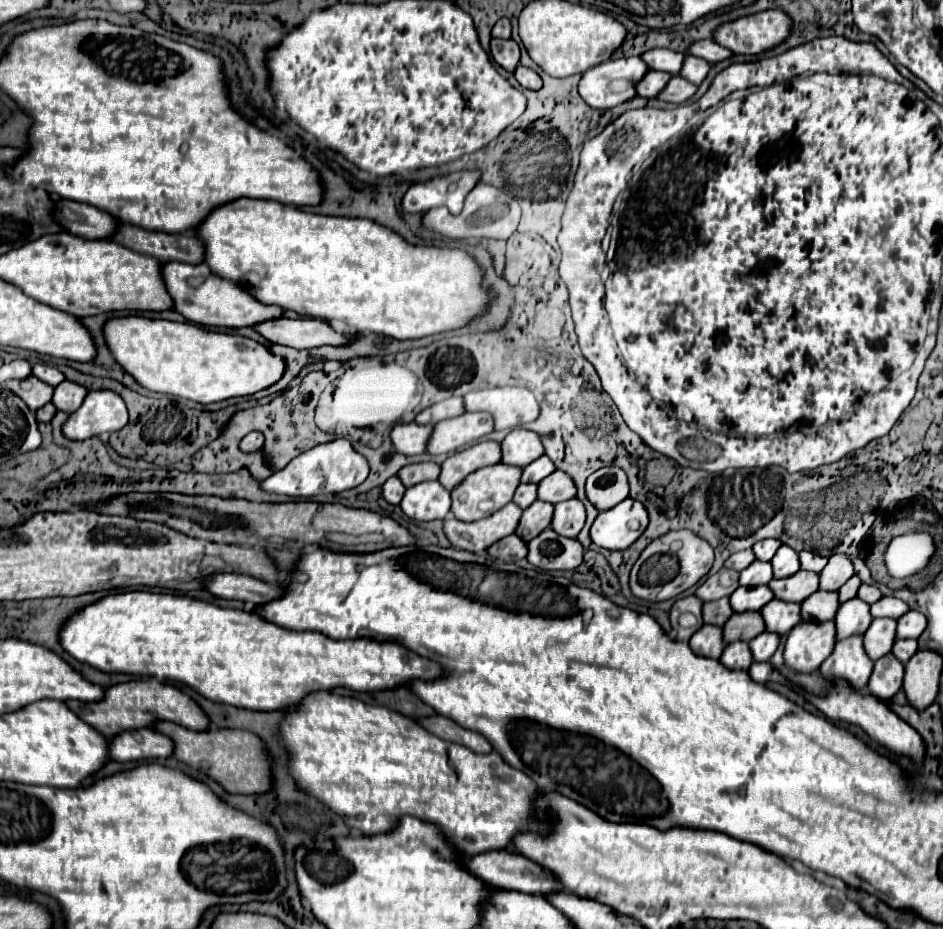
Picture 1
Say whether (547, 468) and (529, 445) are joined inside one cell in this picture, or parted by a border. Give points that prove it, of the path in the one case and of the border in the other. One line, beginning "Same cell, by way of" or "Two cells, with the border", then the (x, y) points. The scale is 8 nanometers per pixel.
Two cells, with the border (523, 469), (525, 466), (528, 466), (529, 464), (531, 464), (531, 462), (534, 462), (535, 460), (537, 460), (537, 458), (540, 458), (544, 455)

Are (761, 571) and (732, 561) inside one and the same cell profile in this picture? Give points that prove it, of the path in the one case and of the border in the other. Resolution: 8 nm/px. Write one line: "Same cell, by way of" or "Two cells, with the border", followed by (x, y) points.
Two cells, with the border (740, 573), (743, 570), (745, 570), (745, 568), (747, 568), (749, 564), (752, 564), (756, 559)

